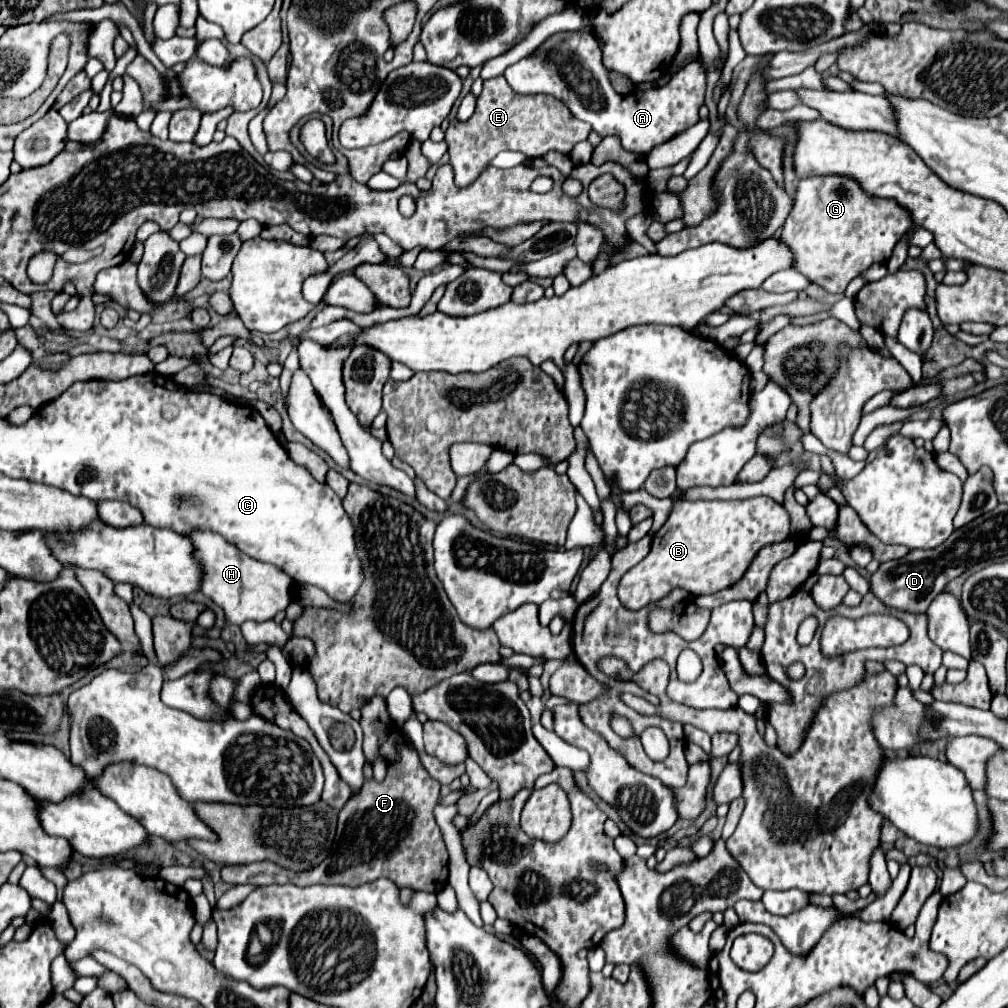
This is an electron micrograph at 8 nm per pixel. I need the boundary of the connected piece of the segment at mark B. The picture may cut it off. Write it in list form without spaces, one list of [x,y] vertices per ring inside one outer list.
[[[771,497],[735,501],[679,501],[669,519],[653,535],[649,555],[629,569],[619,583],[619,599],[627,609],[657,603],[673,589],[707,595],[731,587],[745,575],[761,547],[789,537],[789,515]]]

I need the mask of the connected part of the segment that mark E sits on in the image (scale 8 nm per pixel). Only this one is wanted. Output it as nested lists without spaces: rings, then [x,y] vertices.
[[[499,75],[483,83],[477,109],[467,121],[453,119],[449,123],[445,143],[449,145],[447,153],[449,165],[455,173],[455,183],[457,187],[467,187],[477,181],[481,171],[485,171],[501,151],[521,151],[527,157],[539,157],[551,149],[571,153],[579,141],[587,139],[589,131],[589,123],[575,119],[563,101],[551,95],[519,95],[509,87],[503,75]]]

